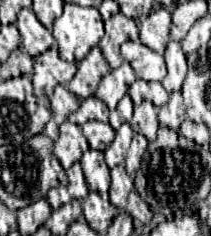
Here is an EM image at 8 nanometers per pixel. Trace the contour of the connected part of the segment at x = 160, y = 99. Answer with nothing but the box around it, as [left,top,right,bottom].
[128,79,170,107]

